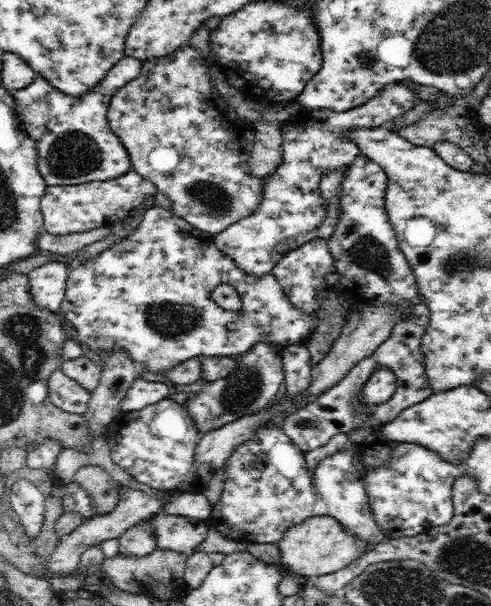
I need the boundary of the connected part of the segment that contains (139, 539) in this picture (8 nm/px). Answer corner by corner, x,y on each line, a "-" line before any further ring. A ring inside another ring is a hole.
143,520
128,531
125,531
119,538
120,557
144,557
152,553
155,546
155,535
149,525
149,520

